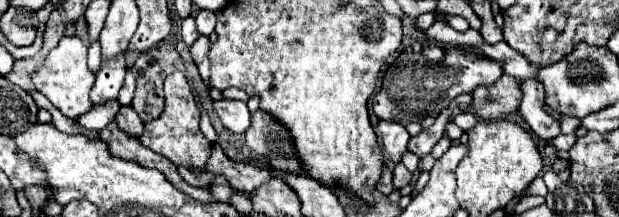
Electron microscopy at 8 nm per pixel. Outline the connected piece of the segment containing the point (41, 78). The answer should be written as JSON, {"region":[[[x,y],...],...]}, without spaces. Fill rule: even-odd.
{"region":[[[63,37],[59,45],[53,51],[49,51],[43,65],[33,73],[35,89],[41,91],[69,119],[77,119],[93,107],[89,99],[93,83],[95,75],[87,69],[87,45],[79,37]]]}

